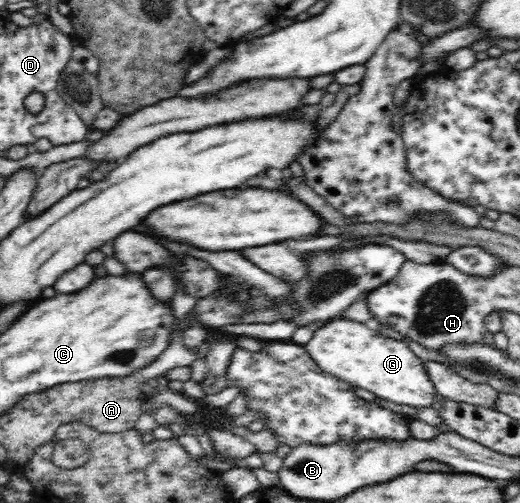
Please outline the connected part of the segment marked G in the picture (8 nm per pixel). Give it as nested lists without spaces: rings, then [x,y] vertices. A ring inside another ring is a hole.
[[[343,317],[334,318],[319,327],[313,339],[307,341],[303,347],[323,371],[349,381],[355,387],[367,389],[383,399],[419,408],[427,408],[434,401],[436,391],[425,372],[424,361],[415,355],[408,344],[369,329],[367,323]]]

